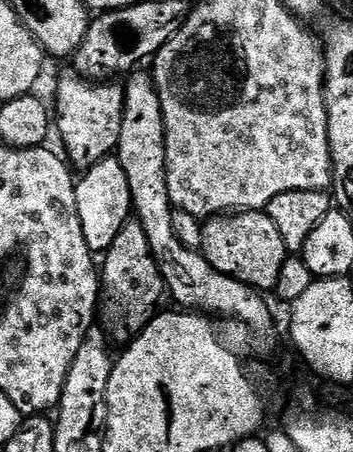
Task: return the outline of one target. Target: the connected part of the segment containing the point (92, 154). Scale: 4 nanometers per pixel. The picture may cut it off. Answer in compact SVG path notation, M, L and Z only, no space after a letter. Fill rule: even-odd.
M77 73L69 74L59 81L58 92L54 95L58 102L56 135L62 138L61 150L71 168L85 173L100 160L109 159L117 152L126 92L114 81L91 81Z

